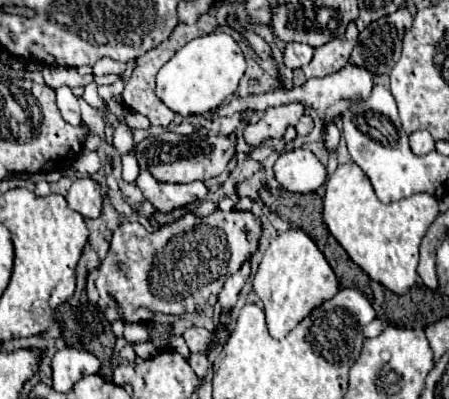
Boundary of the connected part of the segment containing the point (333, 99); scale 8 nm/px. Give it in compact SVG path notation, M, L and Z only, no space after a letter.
M347 64L345 68L341 68L339 72L325 76L325 78L311 78L307 80L303 86L299 88L291 88L291 90L281 90L281 92L269 92L269 94L255 94L253 96L253 104L249 104L253 110L267 110L267 108L275 108L275 106L283 106L283 104L291 104L291 102L303 102L313 106L323 124L329 124L331 118L335 114L341 114L343 110L347 110L353 102L365 100L371 94L373 88L373 74L357 64Z

